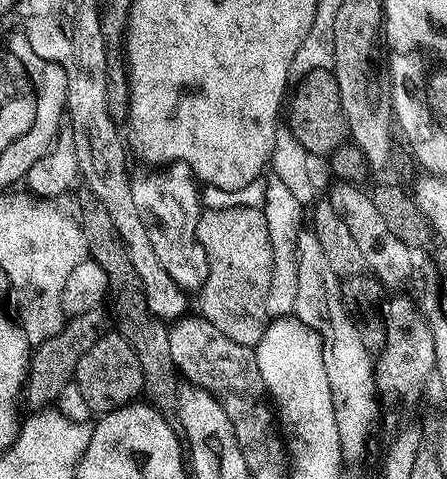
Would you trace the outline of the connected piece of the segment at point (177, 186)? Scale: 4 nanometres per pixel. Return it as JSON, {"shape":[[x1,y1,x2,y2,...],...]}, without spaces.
{"shape":[[168,163,155,166,150,171,142,171,131,178,132,201,136,204,136,213,148,229,148,241,160,257,160,265,187,293,201,292,208,277,208,257,198,240,198,219,203,213,200,198,200,183,194,178,194,170,186,163]]}

